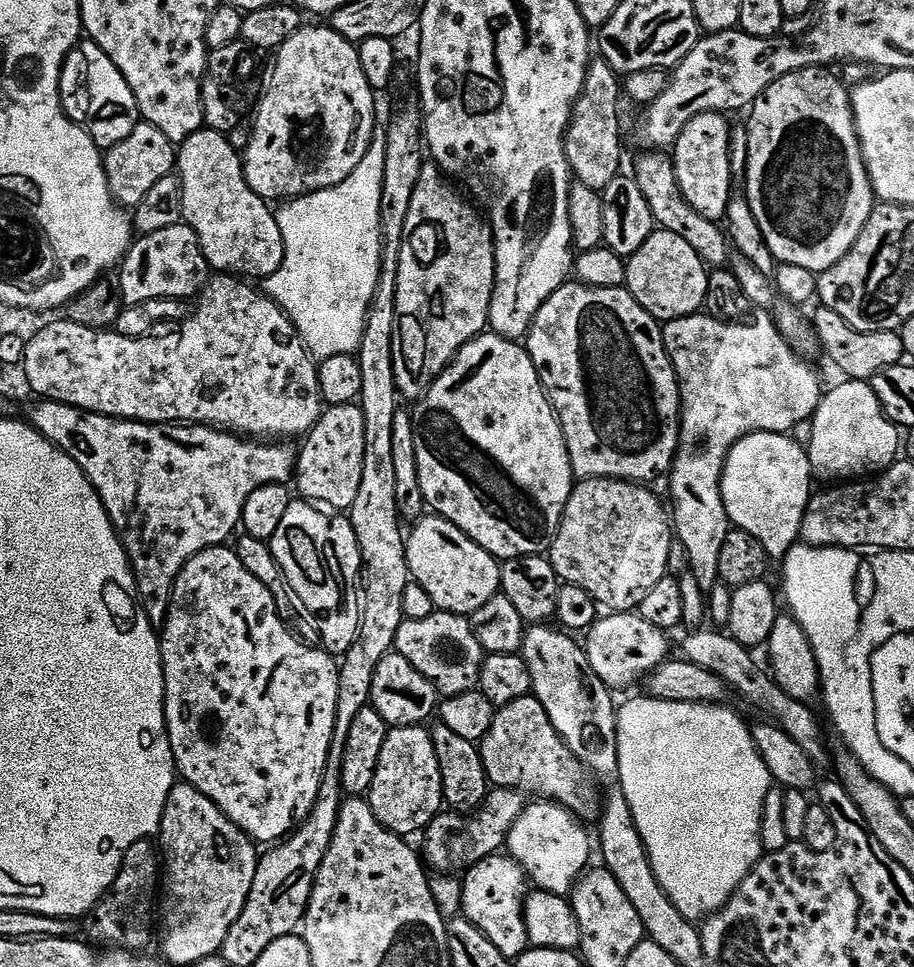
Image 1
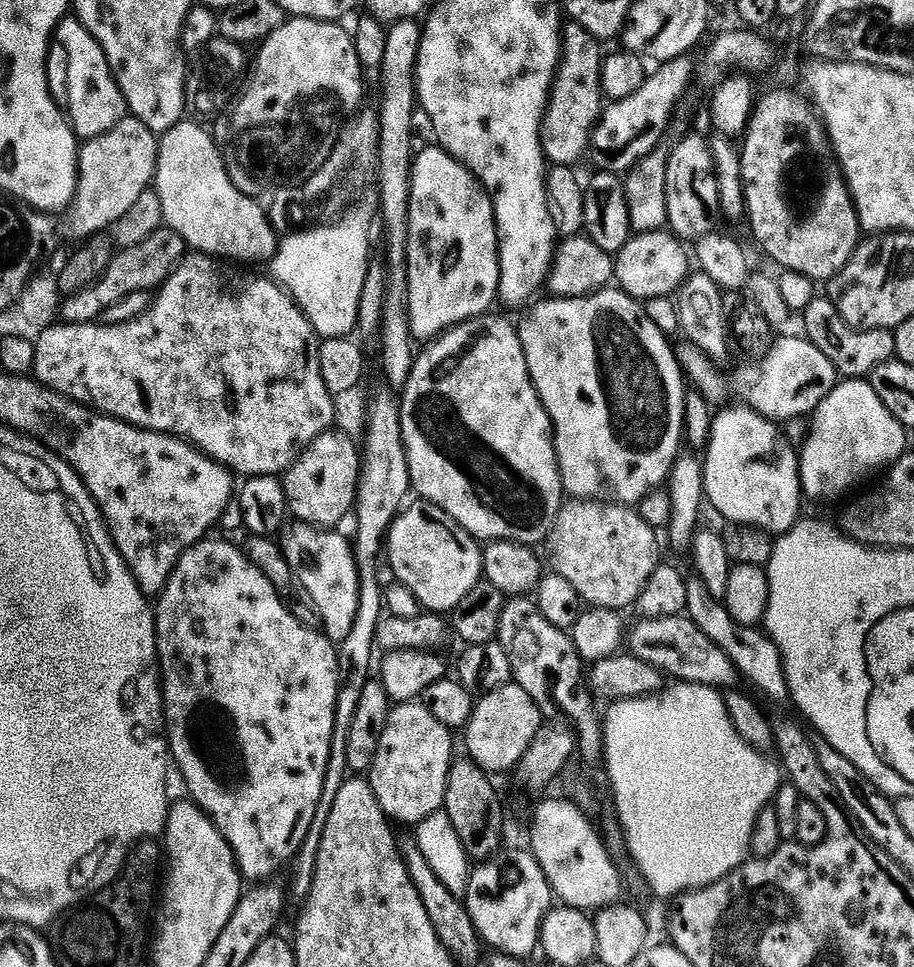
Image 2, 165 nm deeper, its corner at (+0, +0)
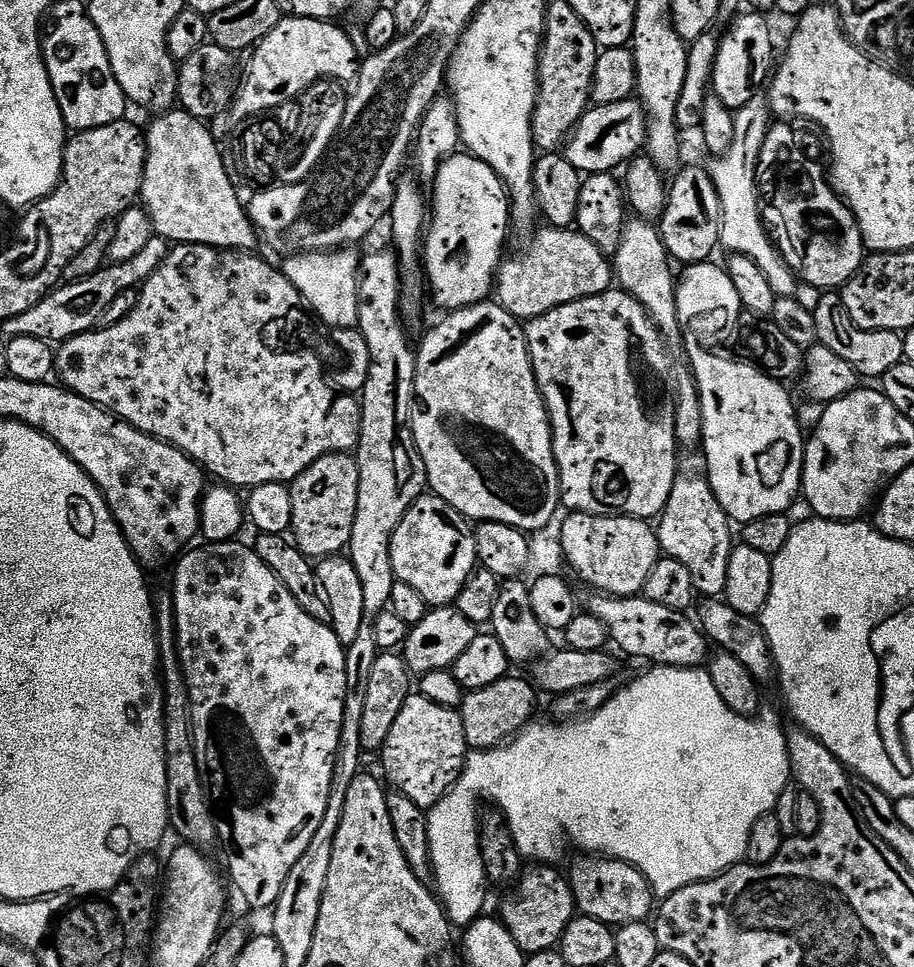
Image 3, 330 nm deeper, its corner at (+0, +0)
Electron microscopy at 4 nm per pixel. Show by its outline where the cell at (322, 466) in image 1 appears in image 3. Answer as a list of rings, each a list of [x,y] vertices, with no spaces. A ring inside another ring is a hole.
[[[333,452],[330,456],[323,456],[315,460],[304,473],[291,481],[292,526],[290,536],[304,556],[319,562],[327,557],[343,553],[347,549],[352,533],[352,523],[356,517],[359,473],[360,465],[351,455]]]

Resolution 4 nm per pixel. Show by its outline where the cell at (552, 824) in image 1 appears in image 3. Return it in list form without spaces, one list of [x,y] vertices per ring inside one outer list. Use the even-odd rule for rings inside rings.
[[[580,858],[572,868],[570,883],[577,909],[583,915],[609,926],[643,924],[653,915],[654,893],[648,880],[637,868],[611,858]]]

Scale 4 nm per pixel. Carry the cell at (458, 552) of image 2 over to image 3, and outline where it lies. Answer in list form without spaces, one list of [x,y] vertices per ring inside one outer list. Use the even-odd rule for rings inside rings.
[[[431,494],[419,496],[406,510],[388,549],[393,577],[416,590],[428,606],[451,605],[460,587],[478,567],[476,538],[464,517],[442,498]]]

